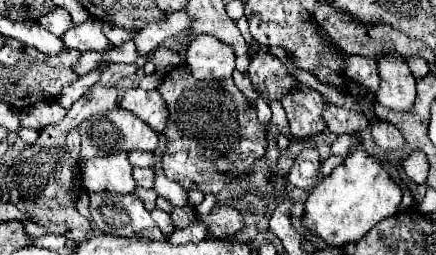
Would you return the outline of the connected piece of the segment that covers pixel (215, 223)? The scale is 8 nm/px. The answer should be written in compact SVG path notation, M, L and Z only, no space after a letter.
M214 206L214 210L204 216L204 224L212 238L230 238L242 228L244 216L230 206Z

